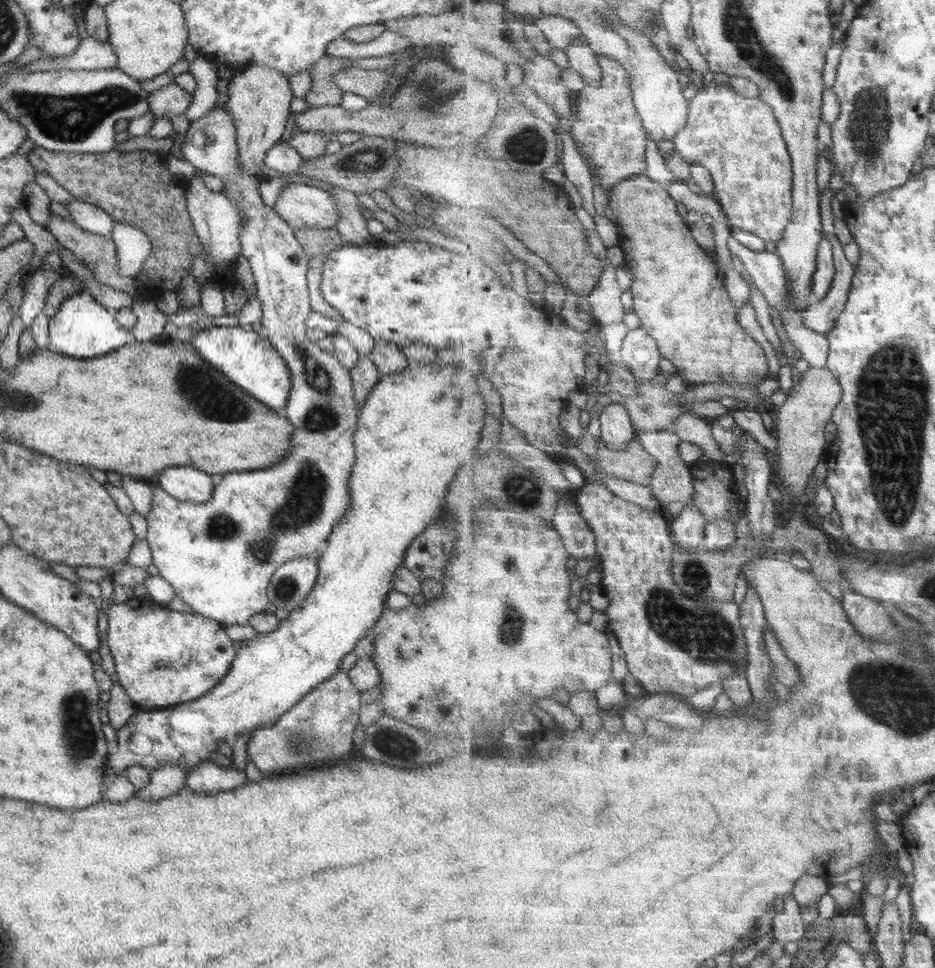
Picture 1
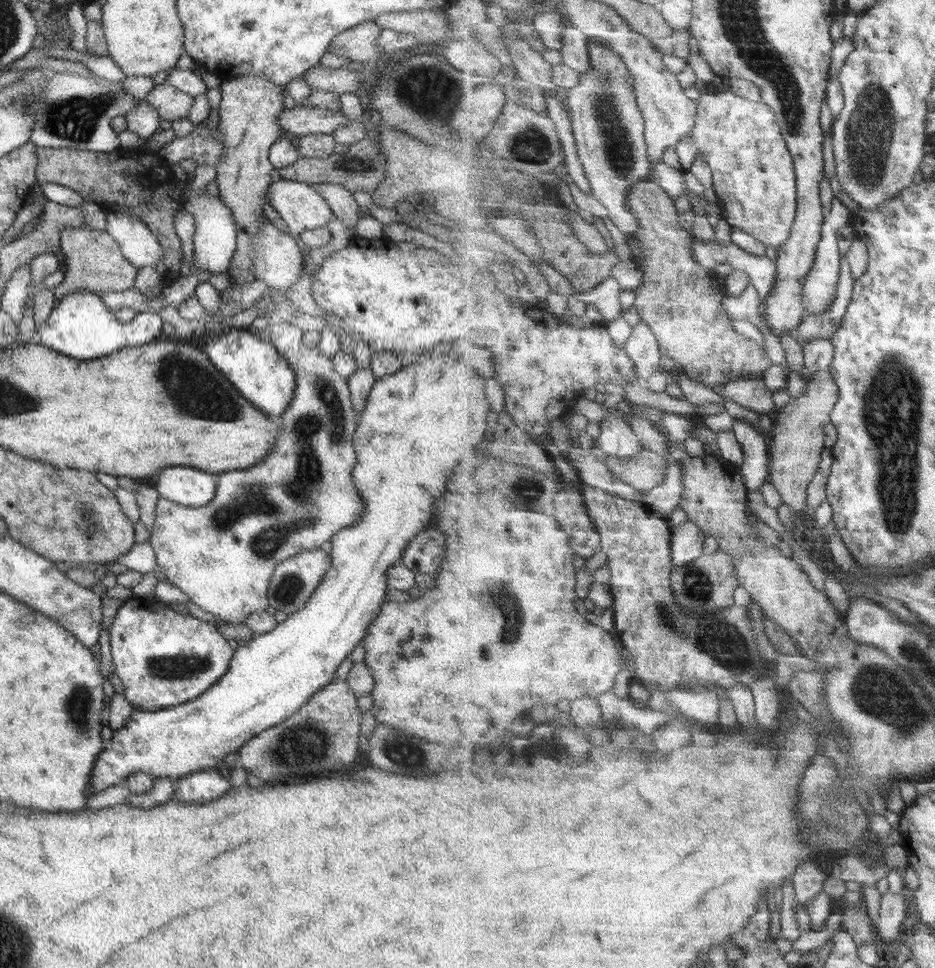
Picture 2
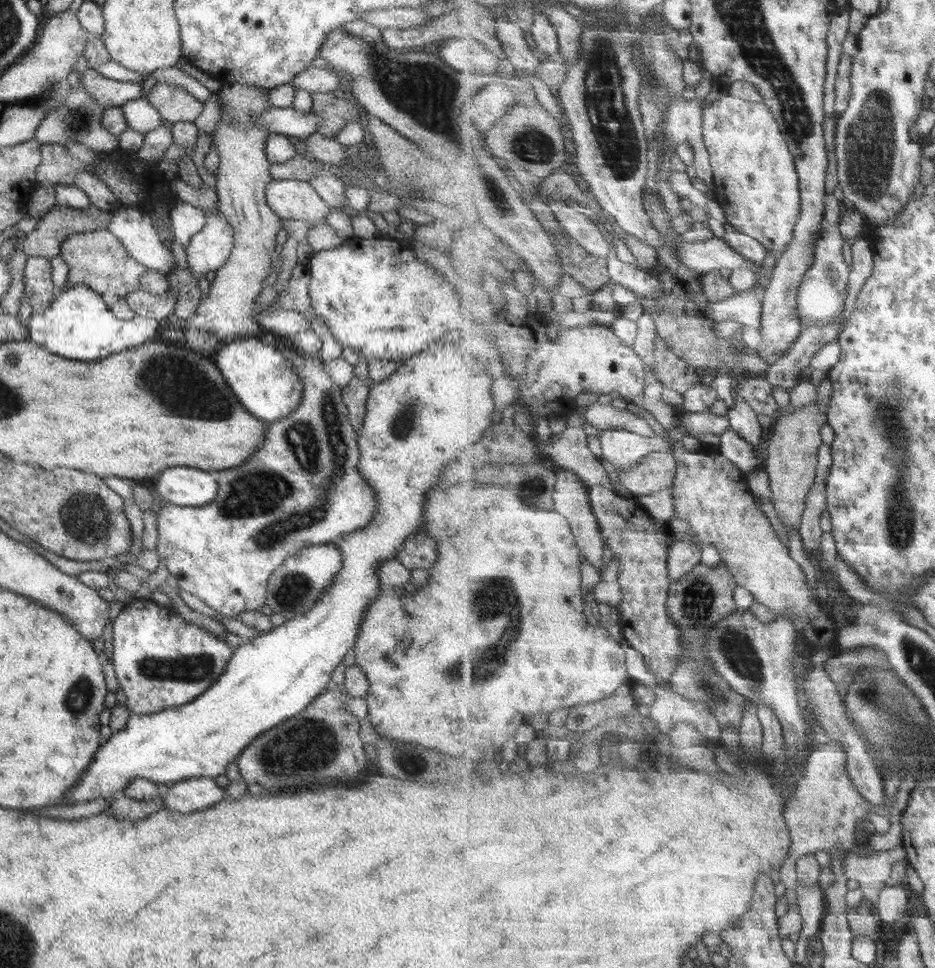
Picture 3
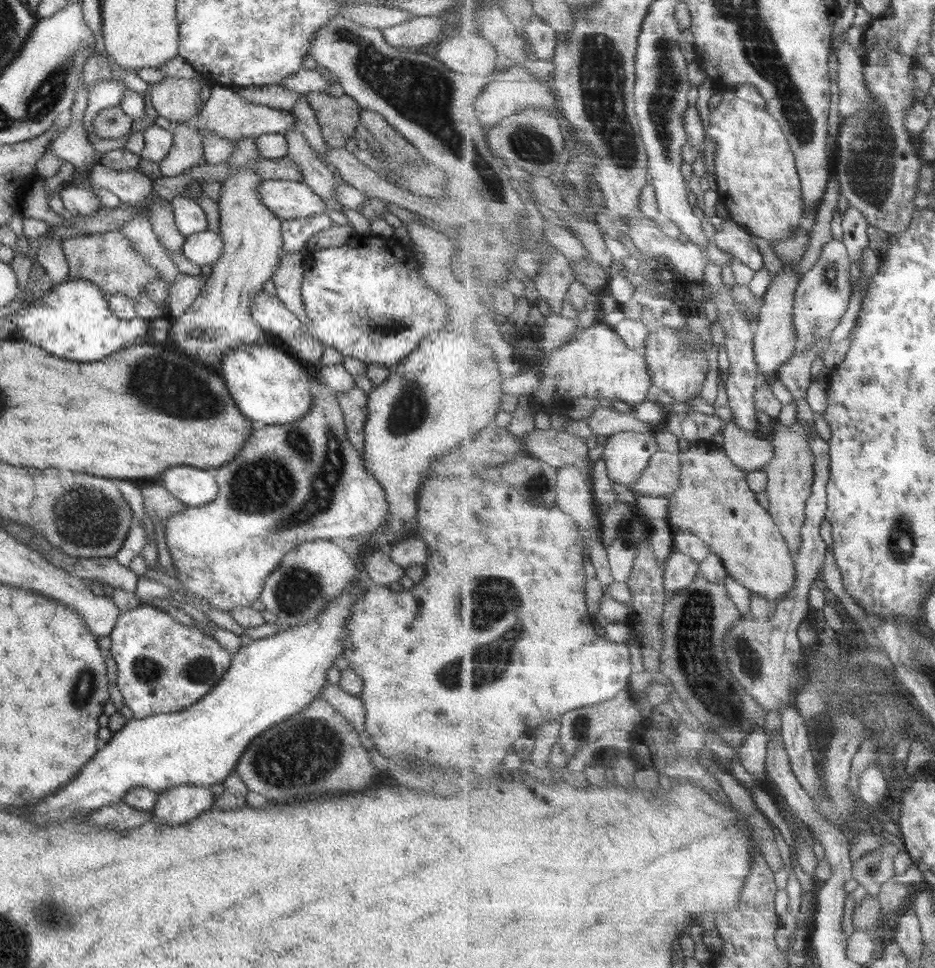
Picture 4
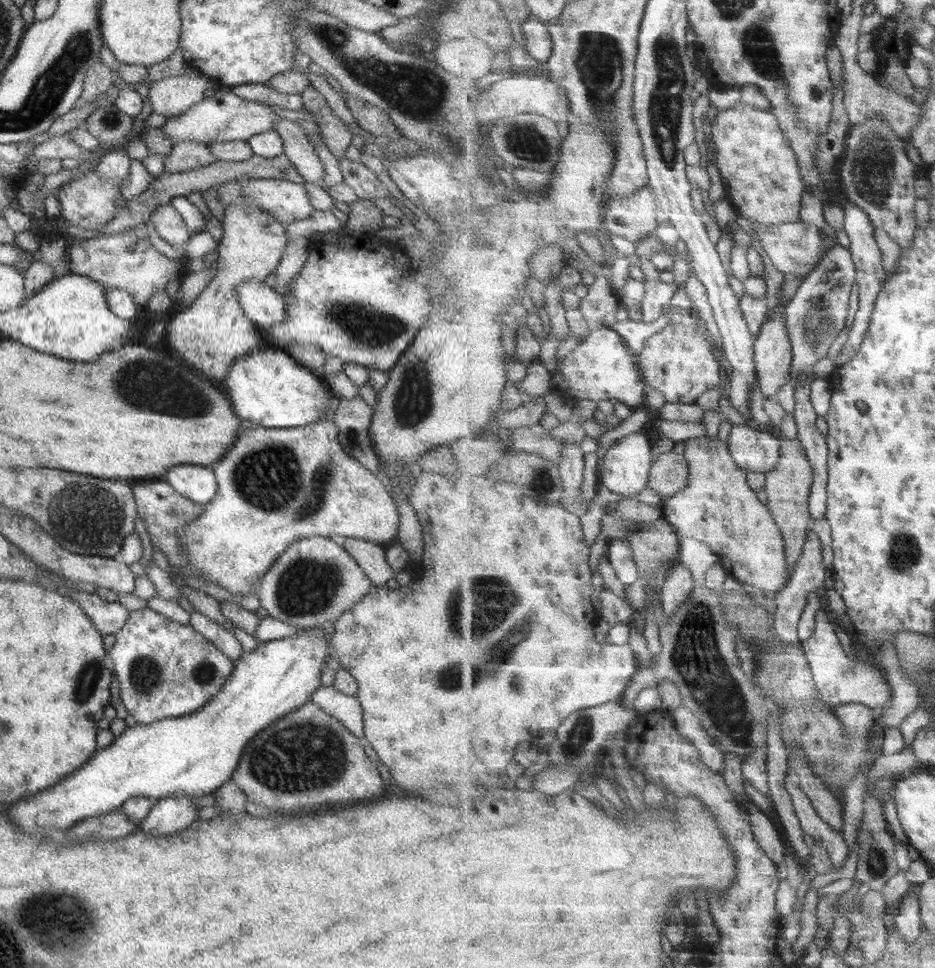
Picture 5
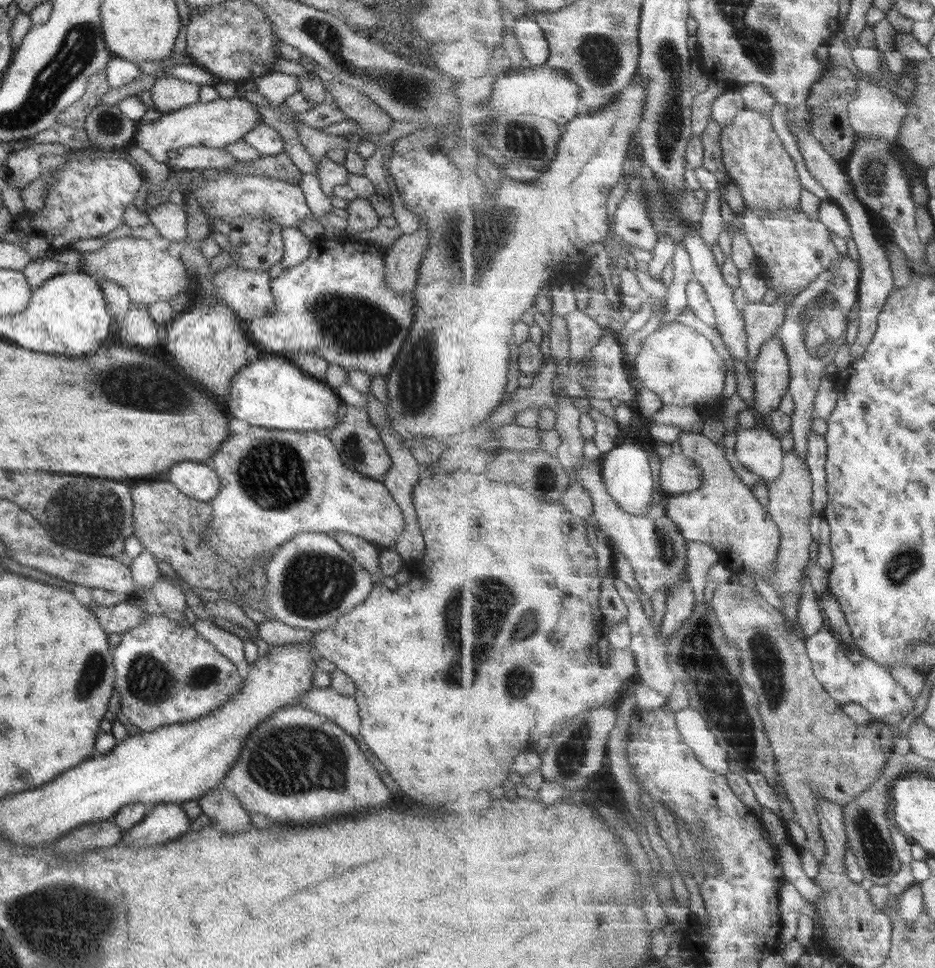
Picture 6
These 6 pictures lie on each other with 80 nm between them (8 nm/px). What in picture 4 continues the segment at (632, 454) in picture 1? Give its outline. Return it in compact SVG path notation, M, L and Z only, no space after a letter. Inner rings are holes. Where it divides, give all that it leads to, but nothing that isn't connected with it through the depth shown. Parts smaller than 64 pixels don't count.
M657 452L650 458L647 469L634 484L633 490L641 495L670 497L681 482L680 463L678 454Z

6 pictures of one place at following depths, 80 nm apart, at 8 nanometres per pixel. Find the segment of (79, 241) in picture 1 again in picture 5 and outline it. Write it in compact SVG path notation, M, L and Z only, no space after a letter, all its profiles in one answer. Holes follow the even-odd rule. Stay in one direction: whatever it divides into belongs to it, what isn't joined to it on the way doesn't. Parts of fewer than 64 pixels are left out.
M129 232L83 240L79 245L67 244L66 251L70 256L71 273L90 278L104 290L120 288L128 292L139 307L146 306L153 292L165 289L174 274L183 275L178 266L155 250L146 237Z

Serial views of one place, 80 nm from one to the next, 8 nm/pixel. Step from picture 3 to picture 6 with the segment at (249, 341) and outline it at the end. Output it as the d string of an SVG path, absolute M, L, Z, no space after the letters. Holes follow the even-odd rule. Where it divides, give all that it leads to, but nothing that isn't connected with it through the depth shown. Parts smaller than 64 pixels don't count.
M260 354L230 382L225 411L229 417L273 431L331 431L340 421L342 402L327 384L301 372L283 356Z

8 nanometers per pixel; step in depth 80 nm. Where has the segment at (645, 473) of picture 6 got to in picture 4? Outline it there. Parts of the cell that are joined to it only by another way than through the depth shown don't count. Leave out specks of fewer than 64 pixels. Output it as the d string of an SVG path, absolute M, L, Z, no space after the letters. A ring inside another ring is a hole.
M617 432L606 438L602 456L608 469L609 480L632 489L647 469L650 458L657 452L655 437L637 432Z

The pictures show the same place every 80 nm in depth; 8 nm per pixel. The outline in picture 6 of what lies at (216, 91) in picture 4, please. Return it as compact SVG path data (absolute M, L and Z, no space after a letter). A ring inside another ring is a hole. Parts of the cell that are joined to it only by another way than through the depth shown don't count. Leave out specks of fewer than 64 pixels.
M218 97L209 103L196 103L170 113L163 113L151 122L138 124L133 144L145 150L157 162L165 163L169 150L177 151L186 146L224 148L226 144L239 141L255 123L261 122L253 104L237 97L229 99Z

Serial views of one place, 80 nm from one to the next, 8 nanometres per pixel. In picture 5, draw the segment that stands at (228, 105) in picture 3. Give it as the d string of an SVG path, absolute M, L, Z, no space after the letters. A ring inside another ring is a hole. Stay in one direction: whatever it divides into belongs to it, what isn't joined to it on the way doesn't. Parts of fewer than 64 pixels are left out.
M230 204L224 212L222 220L223 234L218 243L216 275L203 287L196 299L184 310L178 312L169 322L167 332L167 346L173 350L176 356L185 366L193 368L201 377L208 379L215 385L221 385L230 369L230 364L247 352L257 352L262 349L259 328L253 324L244 314L240 304L234 295L234 286L240 282L255 279L257 282L276 269L286 246L285 225L277 222L273 217L253 208L247 204Z

